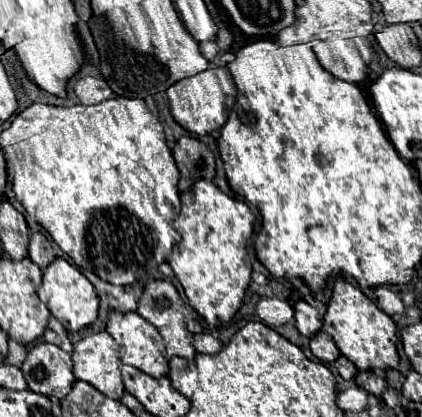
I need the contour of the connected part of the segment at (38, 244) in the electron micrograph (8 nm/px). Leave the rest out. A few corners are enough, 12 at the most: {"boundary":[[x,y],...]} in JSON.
{"boundary":[[43,232],[31,234],[29,258],[47,268],[55,252]]}

